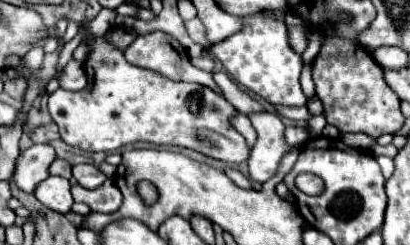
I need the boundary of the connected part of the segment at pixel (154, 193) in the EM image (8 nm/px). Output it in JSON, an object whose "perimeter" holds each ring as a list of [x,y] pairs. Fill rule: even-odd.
{"perimeter":[[[141,181],[138,185],[138,193],[147,205],[155,203],[158,199],[158,191],[149,181]]]}

